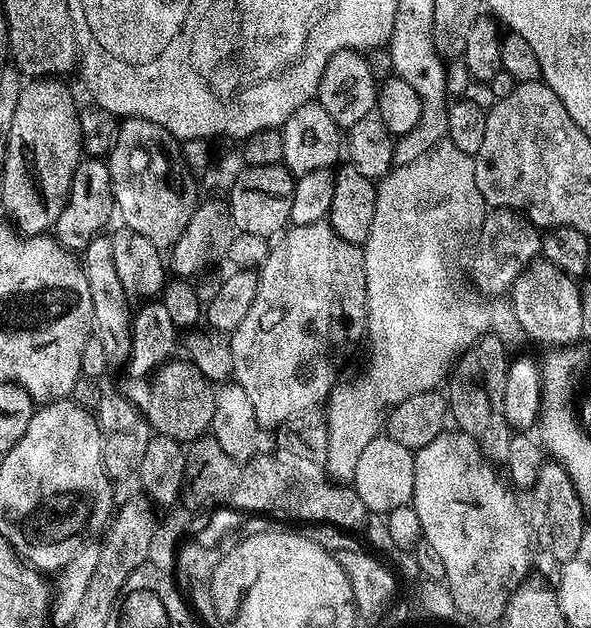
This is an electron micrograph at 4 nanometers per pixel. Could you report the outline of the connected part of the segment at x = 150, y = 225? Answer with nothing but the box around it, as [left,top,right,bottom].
[107,118,199,248]

